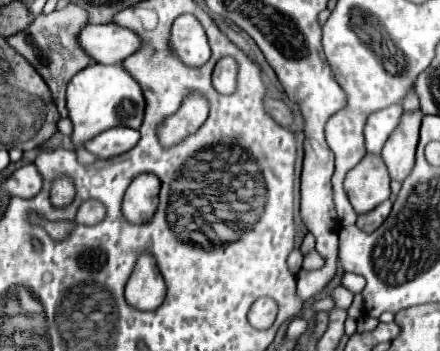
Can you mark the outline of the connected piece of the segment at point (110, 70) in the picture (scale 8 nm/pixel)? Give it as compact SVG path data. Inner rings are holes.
M120 64L86 66L68 84L68 112L74 124L72 142L76 146L82 146L86 140L114 126L128 126L138 130L144 120L144 108L146 100L140 84Z

